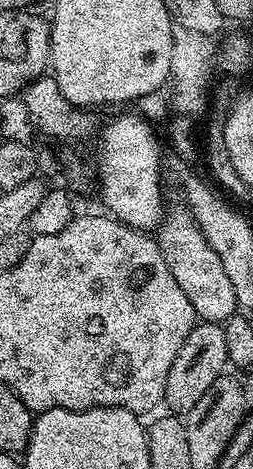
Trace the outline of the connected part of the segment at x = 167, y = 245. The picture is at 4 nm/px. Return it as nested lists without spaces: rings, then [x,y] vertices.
[[[185,205],[171,207],[165,213],[157,229],[156,239],[166,266],[201,321],[223,324],[237,313],[237,296],[231,287],[230,276]]]

